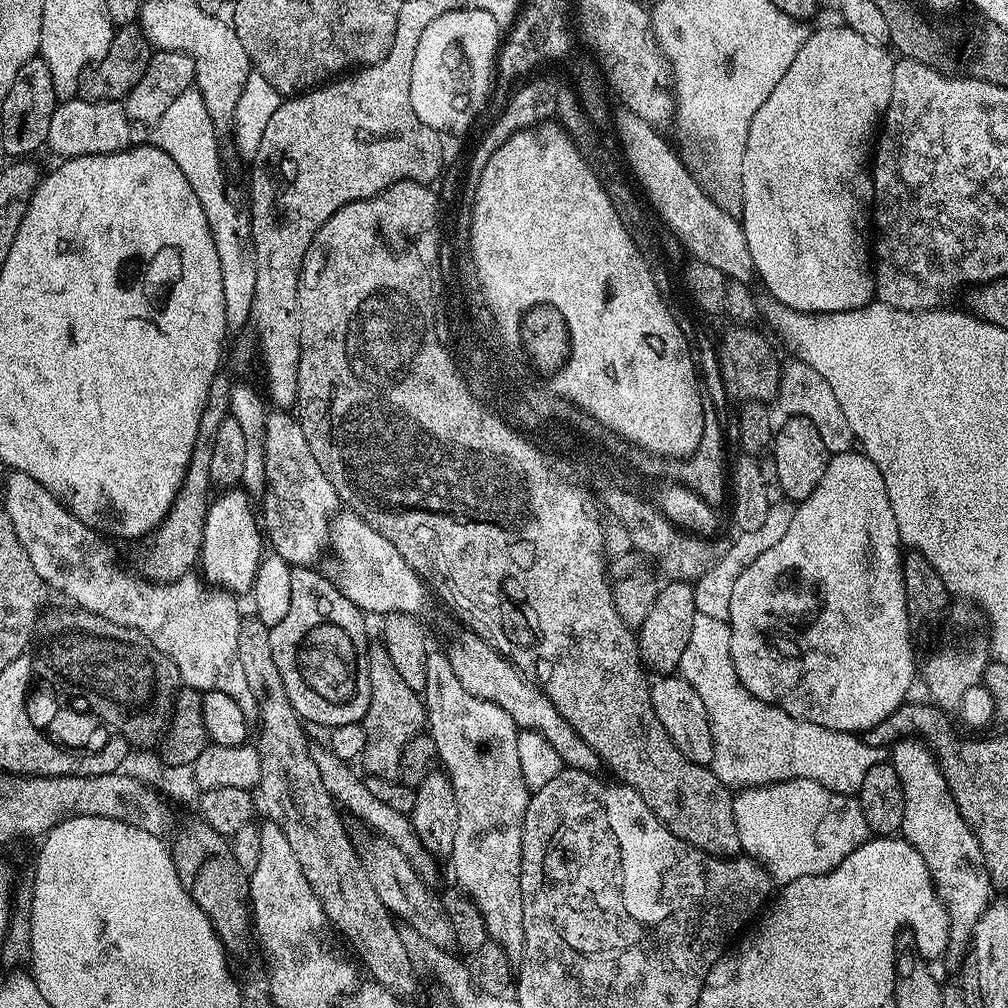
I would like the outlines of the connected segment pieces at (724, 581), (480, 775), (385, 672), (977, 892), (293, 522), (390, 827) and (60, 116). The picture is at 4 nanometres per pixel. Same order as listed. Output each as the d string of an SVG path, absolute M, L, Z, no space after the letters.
M785 498L782 503L768 507L766 521L754 531L740 532L737 539L719 555L715 565L694 582L695 608L698 614L707 614L710 618L728 620L730 612L730 596L733 594L734 583L738 580L742 571L750 566L759 555L770 550L790 530L794 520L796 504Z
M429 651L428 661L424 664L422 708L423 704L428 711L427 731L436 747L439 763L444 763L443 771L452 777L454 798L458 802L458 830L454 830L454 846L450 857L452 868L456 871L455 883L478 906L486 922L489 937L501 944L509 957L519 958L524 954L520 885L522 826L526 818L530 789L522 778L522 766L518 766L516 723L514 718L510 718L510 714L506 714L506 710L502 710L502 706L494 706L494 702L474 698L470 690L464 689L443 651Z
M372 642L368 646L368 673L370 674L370 706L363 718L366 730L366 746L362 757L363 771L368 776L394 780L399 777L402 750L415 736L421 735L422 724L416 721L412 707L417 707L418 693L410 690L398 674L386 646L382 642Z
M915 738L897 740L890 748L890 763L894 766L904 791L904 817L900 832L903 839L907 840L909 844L913 844L918 850L918 854L922 854L932 875L932 885L938 889L940 900L948 912L947 955L963 957L969 947L972 931L982 910L994 896L994 885L982 858L982 846L978 846L978 838L972 832L966 818L962 818L962 814L950 794L946 778L940 772L940 766L926 744Z
M272 410L264 417L264 465L266 466L266 484L262 503L264 503L264 516L262 512L262 528L266 533L267 543L271 551L281 556L286 563L298 568L311 568L319 565L324 551L330 548L332 534L332 521L341 507L338 494L334 486L330 486L330 478L322 474L322 466L314 454L310 454L310 446L306 442L306 434L302 434L299 419L288 410Z
M318 746L312 748L312 757L318 766L318 774L322 774L322 786L326 786L326 790L332 795L332 799L337 805L349 808L354 815L365 820L379 835L386 837L394 846L398 846L398 850L402 850L402 854L408 856L408 861L416 867L416 871L424 878L430 877L432 872L433 857L425 852L420 840L416 836L416 831L412 828L411 819L405 813L398 810L390 810L390 806L383 805L374 798L374 794L370 794L367 783L362 779L361 773L355 772L355 767L349 766L345 761L340 760L333 754L327 746Z
M65 100L57 103L54 118L50 118L47 147L53 148L60 158L114 154L133 143L132 131L134 125L119 100Z

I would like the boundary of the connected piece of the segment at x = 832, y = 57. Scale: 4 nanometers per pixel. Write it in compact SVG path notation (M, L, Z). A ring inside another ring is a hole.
M820 26L817 29L817 32L813 31L809 35L802 50L794 54L794 62L790 62L790 70L782 74L778 86L770 90L770 98L766 98L762 106L758 106L750 122L750 130L746 134L746 150L742 154L740 203L746 246L750 246L750 258L754 258L756 276L768 287L768 292L772 295L771 299L775 303L784 304L787 308L799 312L845 312L864 308L867 304L873 303L876 295L874 264L870 259L870 205L873 203L870 157L874 152L874 133L883 121L884 111L887 110L890 102L890 86L894 86L896 60L885 45L870 42L862 38L862 34L850 30L847 26L842 28Z

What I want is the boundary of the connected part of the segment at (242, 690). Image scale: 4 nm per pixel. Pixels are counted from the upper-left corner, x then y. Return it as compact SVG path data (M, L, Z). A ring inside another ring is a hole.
M9 471L7 475L4 480L2 510L10 518L10 522L14 522L14 534L18 534L22 550L26 550L34 570L38 570L38 578L42 578L45 586L51 591L53 588L54 591L69 596L76 603L73 605L77 609L93 612L110 622L130 626L146 634L146 638L150 638L150 642L154 642L154 646L158 646L158 650L162 650L162 654L166 654L166 658L170 658L170 662L178 666L178 674L187 687L195 688L201 693L222 690L222 694L230 694L230 698L234 698L234 702L242 706L242 714L249 718L257 715L254 693L246 682L246 673L238 663L238 630L242 613L236 605L237 597L233 593L216 590L211 596L207 592L209 589L205 581L196 574L179 576L171 582L153 582L139 574L131 576L130 573L123 572L112 557L112 548L108 545L111 543L101 533L93 532L59 500L54 499L46 486L34 482L30 474Z

